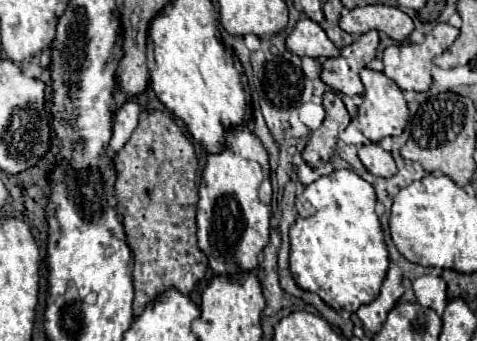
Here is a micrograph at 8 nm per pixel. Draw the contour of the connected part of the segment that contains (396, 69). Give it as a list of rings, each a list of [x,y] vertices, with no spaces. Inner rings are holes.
[[[439,22],[435,26],[435,32],[425,36],[423,44],[411,44],[411,42],[403,42],[397,46],[389,46],[383,52],[383,64],[385,70],[383,74],[387,78],[391,78],[401,90],[413,90],[413,92],[427,92],[431,88],[431,68],[433,68],[433,58],[441,52],[447,50],[447,46],[453,44],[453,40],[459,36],[459,30]]]

